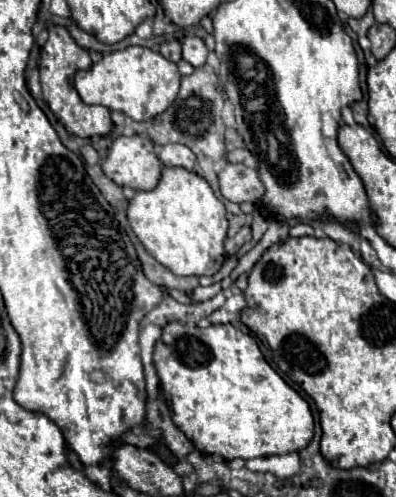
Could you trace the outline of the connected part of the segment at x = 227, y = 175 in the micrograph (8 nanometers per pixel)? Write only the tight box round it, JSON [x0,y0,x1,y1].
[218,164,264,204]

